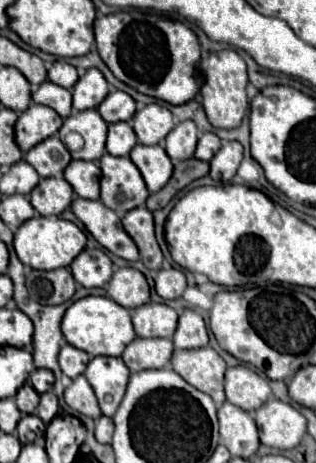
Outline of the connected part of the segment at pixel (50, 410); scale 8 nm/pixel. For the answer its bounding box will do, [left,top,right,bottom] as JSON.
[37,391,57,423]

